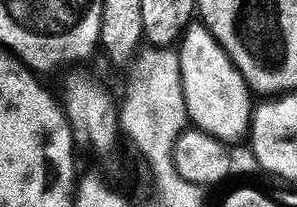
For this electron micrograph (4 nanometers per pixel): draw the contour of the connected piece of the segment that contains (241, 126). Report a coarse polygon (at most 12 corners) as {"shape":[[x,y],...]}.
{"shape":[[200,21],[177,51],[186,113],[222,141],[246,138],[245,79]]}

